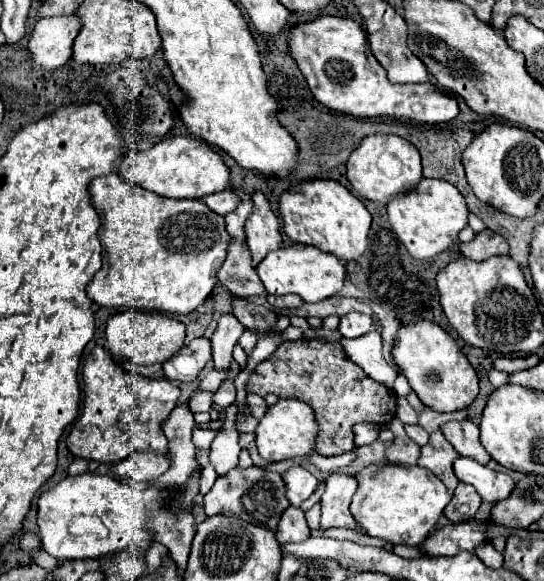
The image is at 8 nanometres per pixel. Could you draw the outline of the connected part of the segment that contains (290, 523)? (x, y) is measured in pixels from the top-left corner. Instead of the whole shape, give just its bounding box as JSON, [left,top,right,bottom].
[277,506,309,542]

